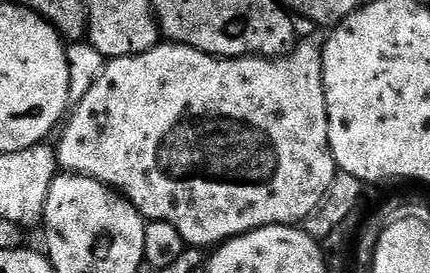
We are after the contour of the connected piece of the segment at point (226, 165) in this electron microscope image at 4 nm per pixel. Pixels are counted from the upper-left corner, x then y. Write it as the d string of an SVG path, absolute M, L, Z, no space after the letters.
M162 41L147 53L108 60L99 81L91 85L83 101L75 104L67 122L60 128L61 140L55 143L57 166L62 172L89 175L112 187L137 208L137 212L144 220L163 221L167 225L175 225L175 229L179 229L179 237L183 237L183 241L193 249L206 249L205 247L213 249L226 239L234 239L236 235L245 235L260 227L273 227L276 223L300 224L316 209L319 201L323 201L327 189L331 189L331 181L339 174L329 144L321 53L322 48L318 44L316 47L313 43L301 41L288 55L278 55L276 59L262 59L260 55L222 59L182 43Z

